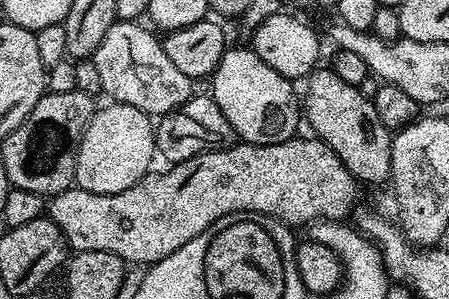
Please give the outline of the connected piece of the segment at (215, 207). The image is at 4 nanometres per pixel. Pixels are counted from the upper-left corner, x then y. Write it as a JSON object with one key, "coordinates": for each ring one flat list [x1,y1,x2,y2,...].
{"coordinates":[[294,138,292,140,284,140,283,142,275,142,274,144,237,142,228,148,216,148,214,152,204,152,190,160,184,160,178,164,169,164,166,167,166,172,157,172,158,170,150,171,149,175,144,176,139,182,135,182,135,186,127,186,127,190,119,190,119,194,91,194,91,190,83,190,76,186,70,186,64,192,57,193,56,196,48,201,47,215,50,220,55,222,55,226,59,226,59,230,65,236,66,245,74,253,114,252,119,259,124,260,126,265,129,266,133,266,133,264,148,266,159,262,163,258,167,258,167,254,175,254,175,250,179,250,179,246,187,246,187,242,191,242,191,238,195,238,203,230,207,230,207,226,211,226,219,218,232,216,235,212,258,212,264,216,280,220,281,223,290,226,298,226,297,224,309,226,314,222,323,220,344,221,346,219,345,215,357,204,357,188,359,189,357,177,353,176,345,168,345,163,326,146,324,140,316,138,310,138,310,140,301,139]]}

